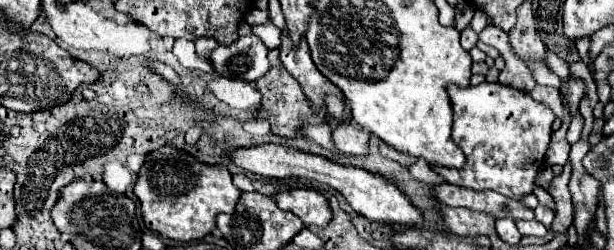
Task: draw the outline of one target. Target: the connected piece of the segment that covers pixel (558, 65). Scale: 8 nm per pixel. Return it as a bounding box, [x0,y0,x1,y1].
[546,53,570,84]

